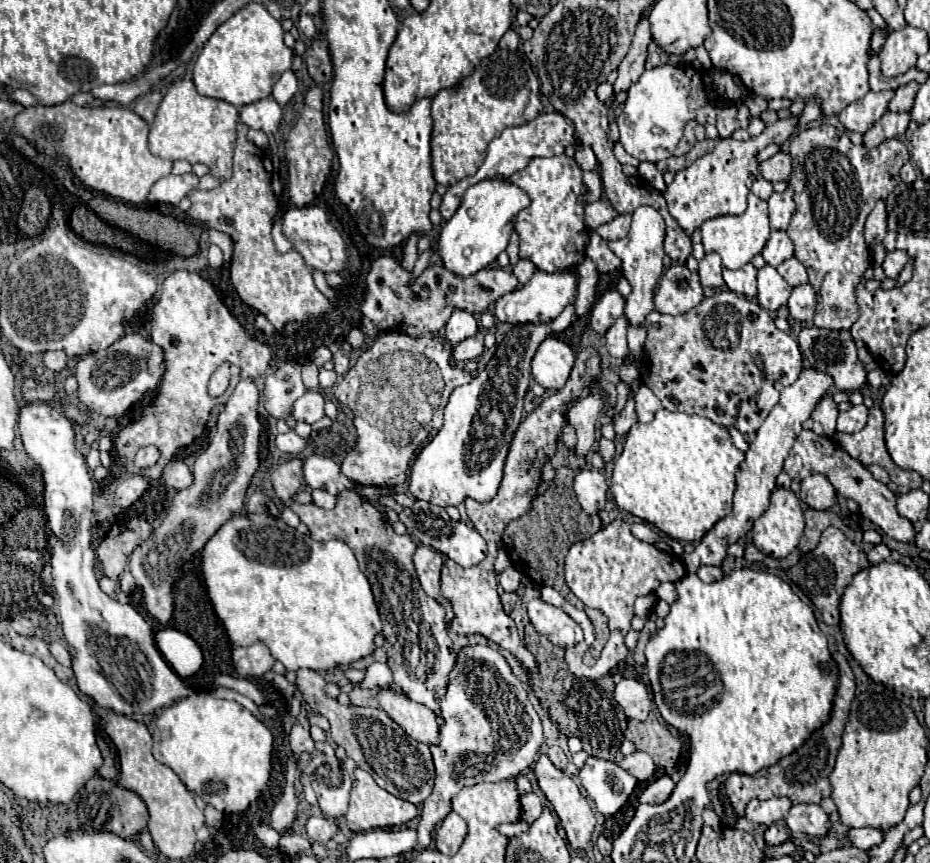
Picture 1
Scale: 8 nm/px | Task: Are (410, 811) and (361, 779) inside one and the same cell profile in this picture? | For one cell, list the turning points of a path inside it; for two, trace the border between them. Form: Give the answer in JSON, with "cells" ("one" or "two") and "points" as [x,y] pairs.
{"cells":"one","points":[[405,814]]}

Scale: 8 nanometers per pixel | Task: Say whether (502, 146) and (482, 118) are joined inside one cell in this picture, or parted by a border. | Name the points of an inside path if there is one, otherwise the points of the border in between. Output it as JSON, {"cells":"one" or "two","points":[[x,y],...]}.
{"cells":"two","points":[[446,187],[453,186],[468,176],[474,176],[484,163],[490,142],[502,134],[506,128],[531,122],[545,111]]}

